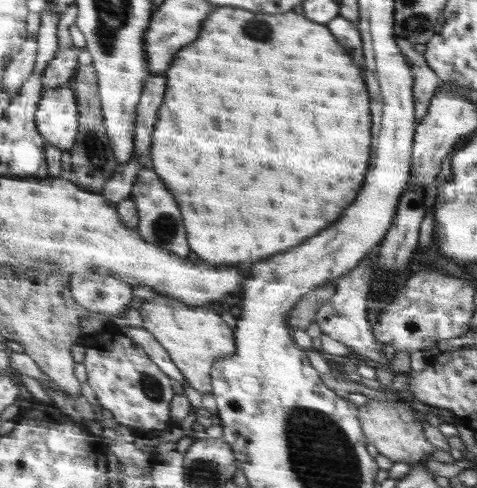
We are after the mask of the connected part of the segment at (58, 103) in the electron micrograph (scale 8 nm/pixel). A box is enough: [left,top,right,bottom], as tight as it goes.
[35,84,78,152]

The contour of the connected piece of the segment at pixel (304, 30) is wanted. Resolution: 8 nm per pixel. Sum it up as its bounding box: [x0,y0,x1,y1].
[149,7,371,266]

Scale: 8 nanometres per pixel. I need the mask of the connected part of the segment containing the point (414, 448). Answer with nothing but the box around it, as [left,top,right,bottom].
[358,399,435,464]

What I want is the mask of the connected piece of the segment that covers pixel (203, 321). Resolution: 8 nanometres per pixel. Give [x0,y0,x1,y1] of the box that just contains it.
[138,295,237,395]

